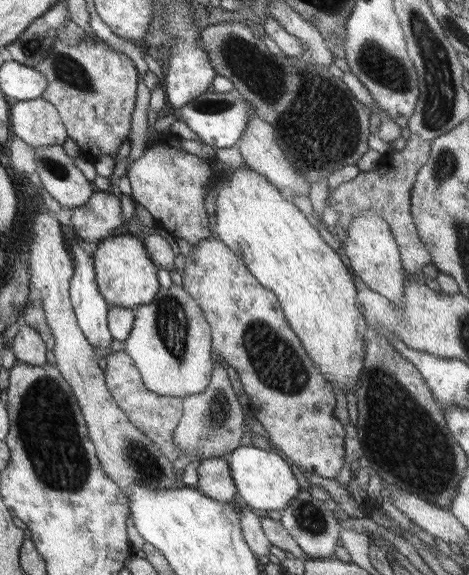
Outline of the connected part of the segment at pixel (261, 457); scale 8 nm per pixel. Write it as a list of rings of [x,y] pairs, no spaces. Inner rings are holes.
[[[240,446],[227,453],[224,459],[228,462],[228,470],[238,496],[250,508],[280,512],[302,490],[288,463],[276,453],[254,448],[254,446]]]

